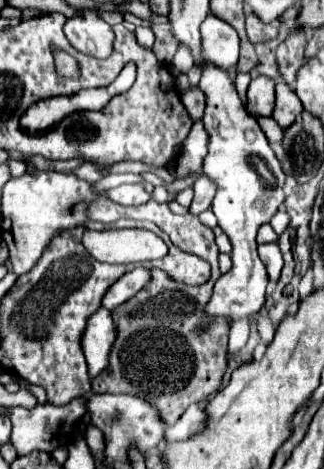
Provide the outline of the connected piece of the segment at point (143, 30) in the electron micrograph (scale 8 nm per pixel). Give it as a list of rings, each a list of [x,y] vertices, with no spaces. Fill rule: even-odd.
[[[137,27],[135,35],[137,35],[137,41],[141,45],[145,45],[145,47],[151,47],[153,41],[155,41],[155,35],[153,35],[153,31],[149,27]]]

